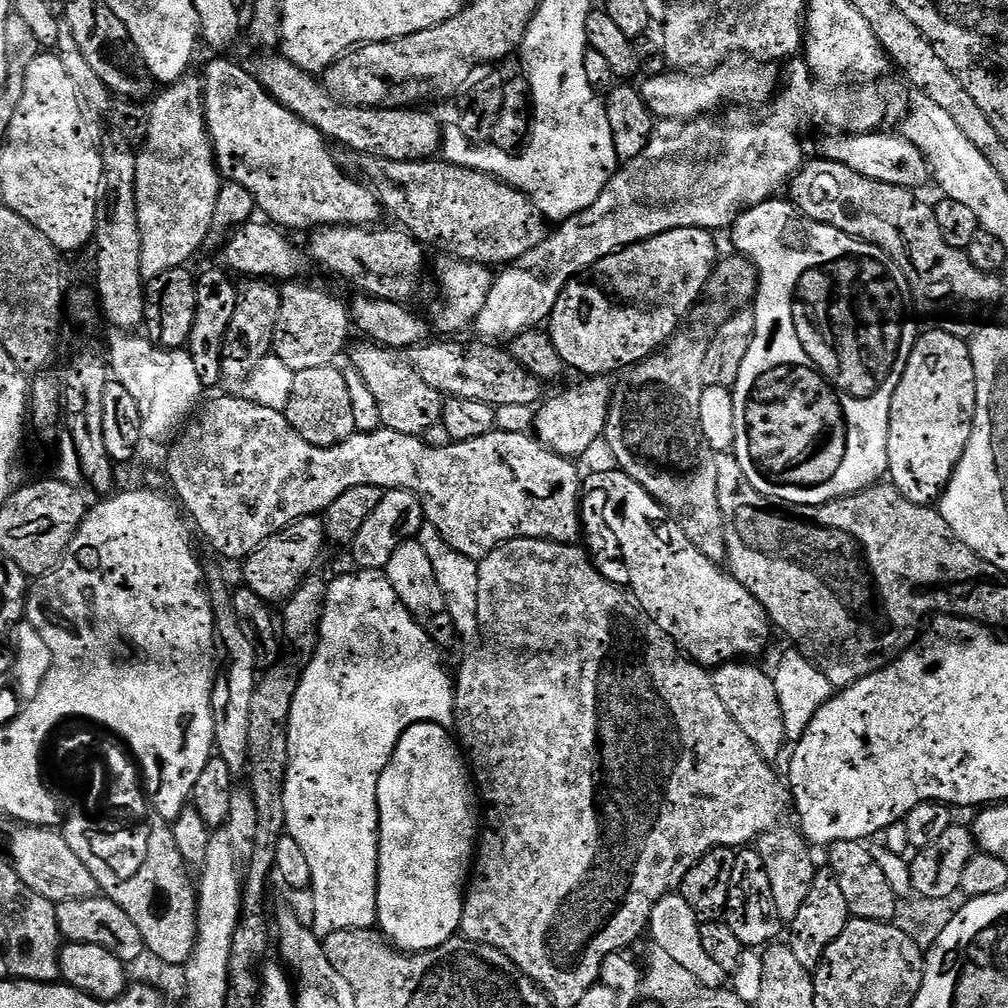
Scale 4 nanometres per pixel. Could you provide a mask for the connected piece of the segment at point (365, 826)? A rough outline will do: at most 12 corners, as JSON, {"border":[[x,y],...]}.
{"border":[[380,570],[328,584],[288,723],[317,933],[376,928],[378,782],[456,689]]}

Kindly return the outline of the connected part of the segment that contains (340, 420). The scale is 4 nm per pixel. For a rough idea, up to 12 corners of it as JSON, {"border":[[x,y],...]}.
{"border":[[296,373],[284,413],[306,442],[357,433],[344,373]]}

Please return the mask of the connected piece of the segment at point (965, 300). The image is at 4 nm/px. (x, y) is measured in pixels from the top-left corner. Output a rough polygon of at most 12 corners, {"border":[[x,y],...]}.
{"border":[[809,159],[786,192],[801,217],[884,249],[945,332],[998,303],[915,191]]}

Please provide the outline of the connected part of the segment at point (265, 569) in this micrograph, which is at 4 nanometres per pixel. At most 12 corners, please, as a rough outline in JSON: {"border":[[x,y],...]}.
{"border":[[304,516],[242,561],[243,587],[283,602],[324,552],[324,522]]}

